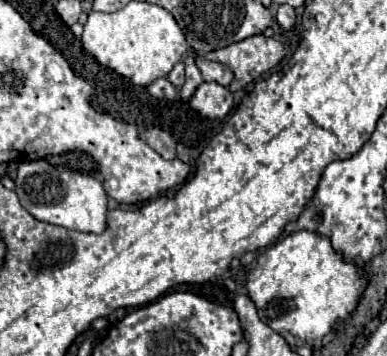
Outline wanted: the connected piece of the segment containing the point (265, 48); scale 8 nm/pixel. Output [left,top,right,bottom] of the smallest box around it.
[207,35,285,91]

